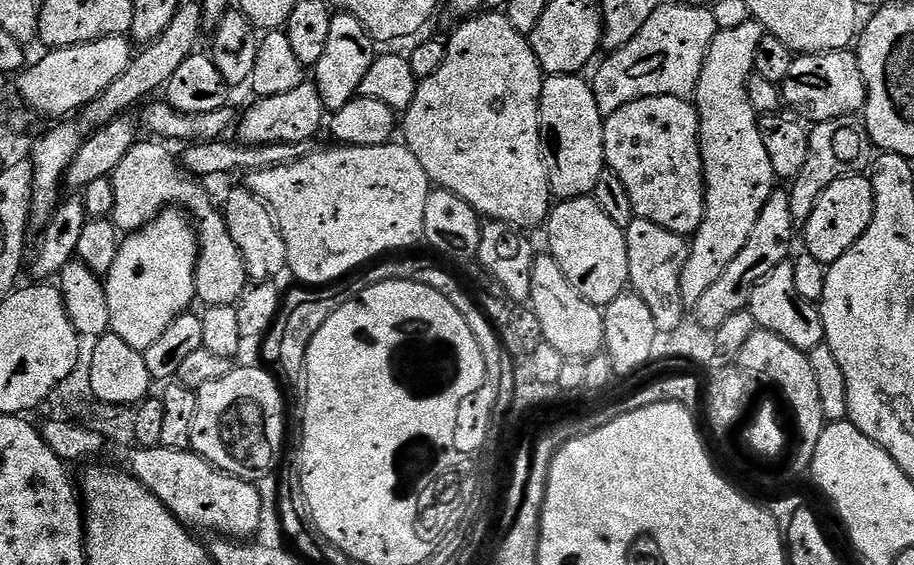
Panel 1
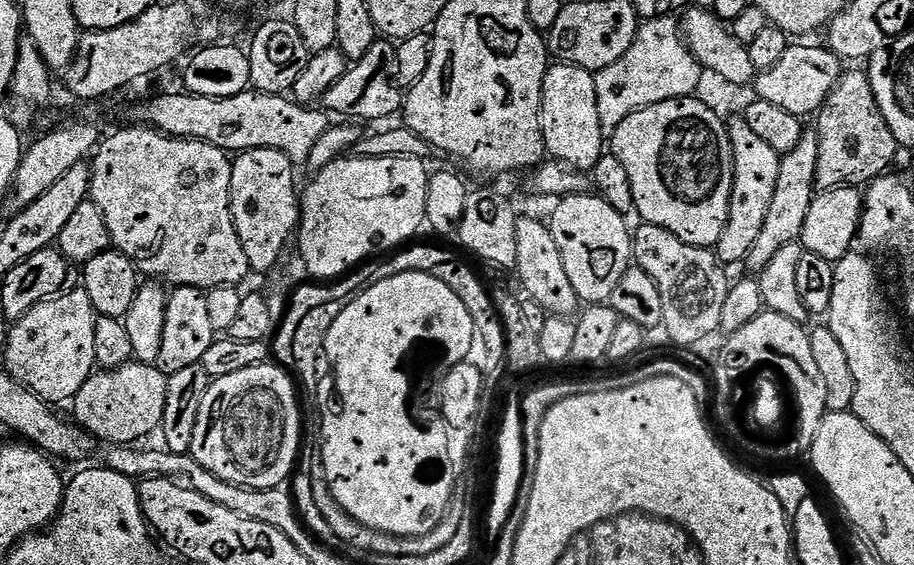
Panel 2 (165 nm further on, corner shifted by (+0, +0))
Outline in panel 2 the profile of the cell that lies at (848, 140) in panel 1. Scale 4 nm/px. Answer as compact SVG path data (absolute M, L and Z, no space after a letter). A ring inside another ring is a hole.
M845 71L820 107L818 119L814 125L818 138L817 189L867 186L893 167L898 145L890 126L886 126L882 118L882 110L878 110L867 71Z

